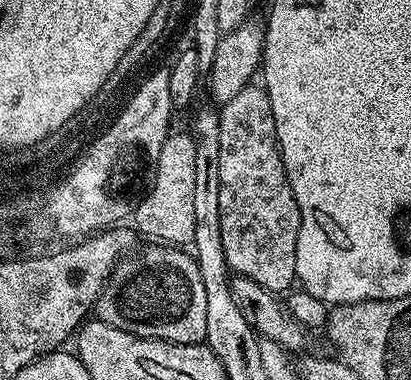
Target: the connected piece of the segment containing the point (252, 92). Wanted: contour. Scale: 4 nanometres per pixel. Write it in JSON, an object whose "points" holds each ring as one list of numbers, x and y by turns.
{"points":[[255,83,246,85,233,95,233,99,222,102,218,115,221,127,221,163,217,163,221,175,221,247,225,249,228,270,253,279,253,283,265,287,270,293,282,294,282,289,290,290,290,285,294,286,297,281,295,268,301,211,279,154,277,127,273,123,273,107,266,88]]}

